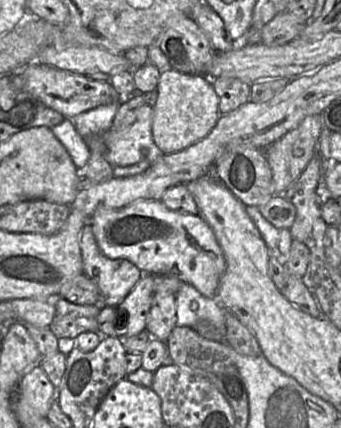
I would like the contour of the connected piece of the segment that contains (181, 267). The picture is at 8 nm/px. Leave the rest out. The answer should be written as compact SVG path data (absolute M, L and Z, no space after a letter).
M138 199L121 209L99 206L90 224L99 249L106 257L128 260L143 274L175 276L194 286L205 297L216 298L219 281L226 267L225 257L211 227L199 214L181 214L168 209L160 200Z

